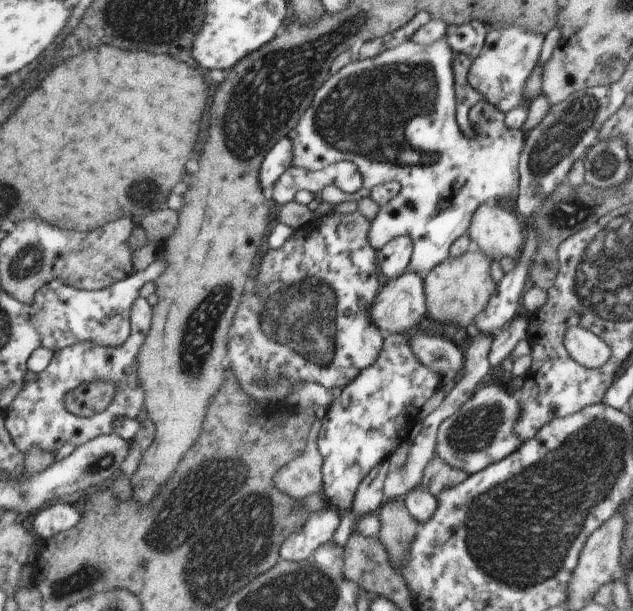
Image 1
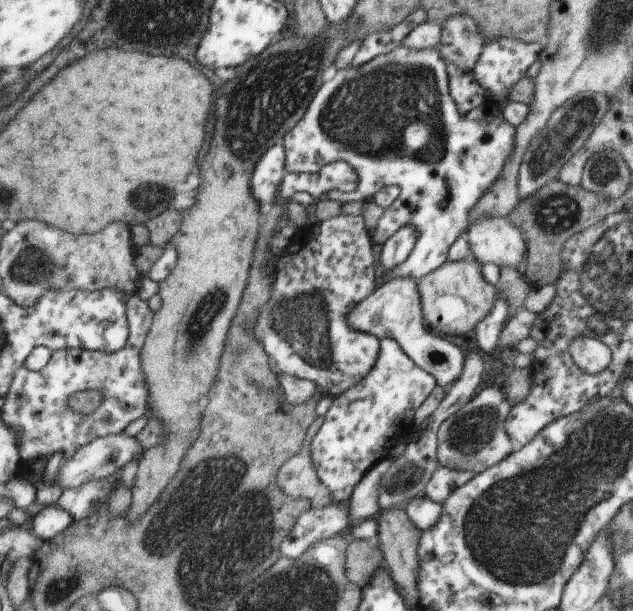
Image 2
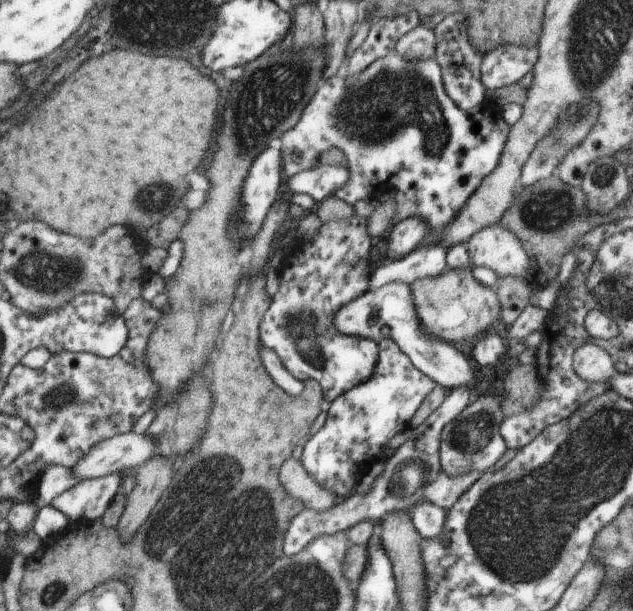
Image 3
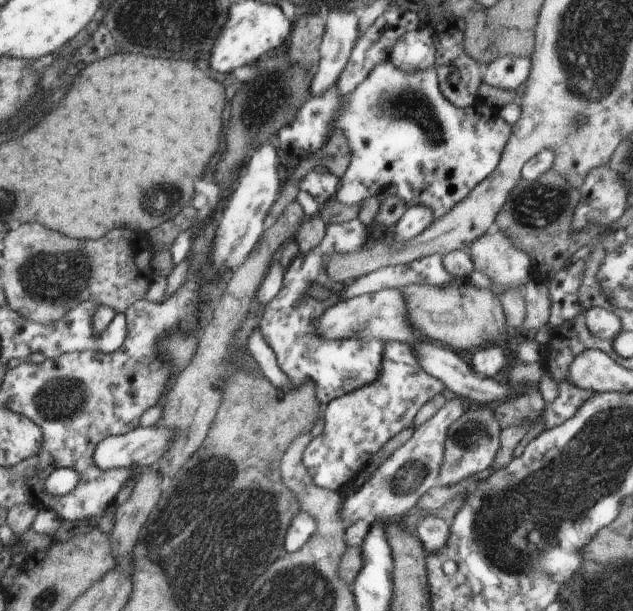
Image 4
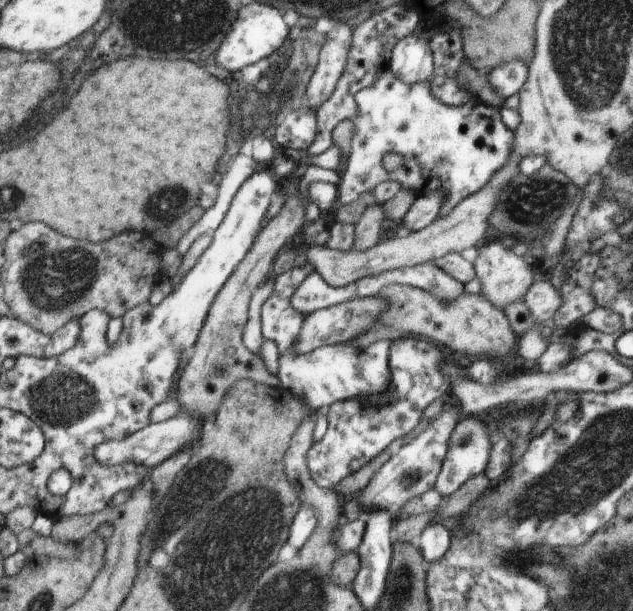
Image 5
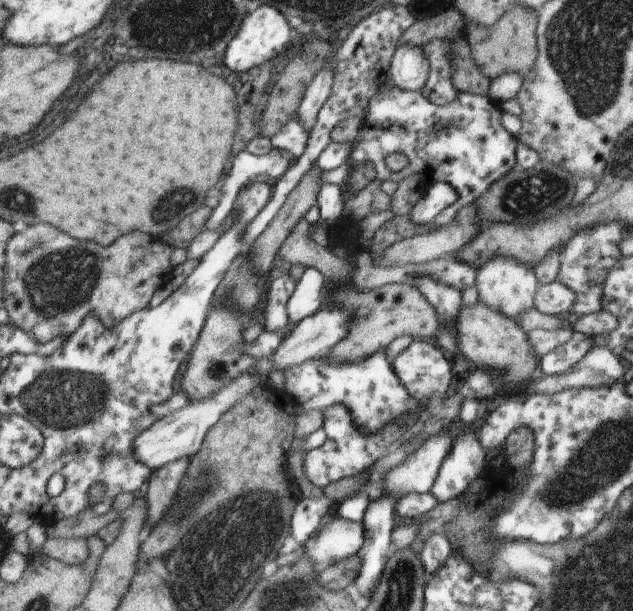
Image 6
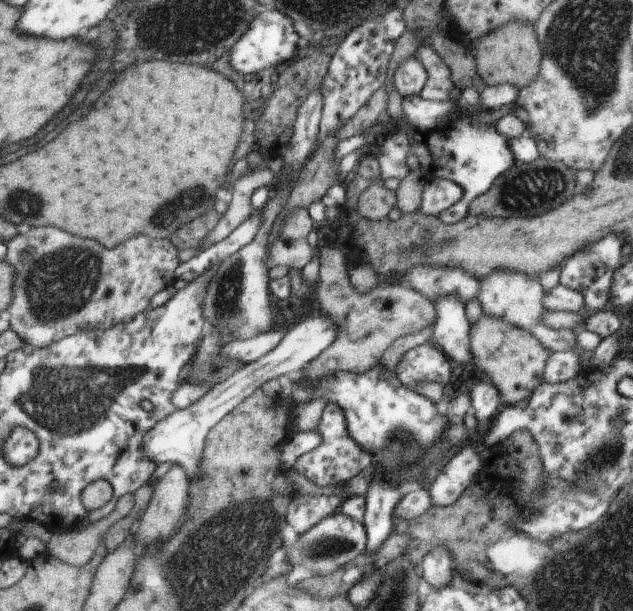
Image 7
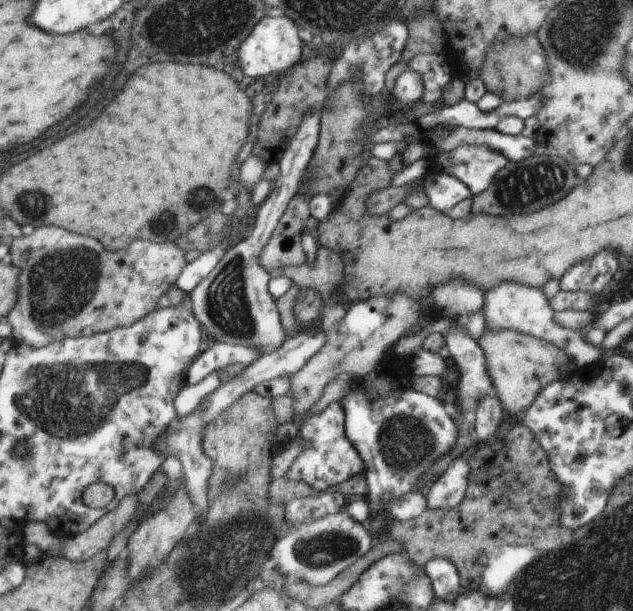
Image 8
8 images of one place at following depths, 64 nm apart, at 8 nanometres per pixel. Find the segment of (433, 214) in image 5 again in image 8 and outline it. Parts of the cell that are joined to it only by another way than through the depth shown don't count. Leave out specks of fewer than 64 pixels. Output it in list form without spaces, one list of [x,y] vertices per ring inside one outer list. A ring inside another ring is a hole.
[[[430,172],[424,178],[424,192],[429,206],[438,212],[446,213],[464,199],[470,199],[472,191],[456,176],[450,173]]]

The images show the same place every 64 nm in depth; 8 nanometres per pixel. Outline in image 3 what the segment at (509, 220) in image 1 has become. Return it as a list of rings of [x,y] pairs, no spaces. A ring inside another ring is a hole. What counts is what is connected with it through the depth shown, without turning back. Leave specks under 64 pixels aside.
[[[494,224],[491,227],[483,228],[477,232],[467,242],[466,249],[471,258],[473,266],[485,266],[496,272],[499,279],[505,277],[527,278],[530,261],[524,251],[523,237],[516,236],[516,233],[509,231],[500,224]]]

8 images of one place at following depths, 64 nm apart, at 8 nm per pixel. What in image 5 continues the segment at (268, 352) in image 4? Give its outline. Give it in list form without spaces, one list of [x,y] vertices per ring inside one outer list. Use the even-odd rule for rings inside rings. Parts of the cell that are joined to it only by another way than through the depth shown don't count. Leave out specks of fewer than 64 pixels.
[[[276,276],[270,277],[270,280],[262,283],[258,288],[256,288],[252,293],[249,304],[249,317],[243,332],[243,343],[244,346],[257,357],[260,357],[260,347],[264,341],[261,322],[261,308],[264,301],[273,291],[275,278]]]

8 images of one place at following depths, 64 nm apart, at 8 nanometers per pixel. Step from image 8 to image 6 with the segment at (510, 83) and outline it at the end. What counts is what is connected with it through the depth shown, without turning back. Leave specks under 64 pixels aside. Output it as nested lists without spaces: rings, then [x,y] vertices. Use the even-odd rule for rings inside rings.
[[[513,5],[492,26],[478,27],[473,23],[465,26],[463,35],[471,48],[471,55],[482,74],[491,82],[504,73],[518,73],[522,80],[529,74],[538,56],[537,14],[529,8]]]

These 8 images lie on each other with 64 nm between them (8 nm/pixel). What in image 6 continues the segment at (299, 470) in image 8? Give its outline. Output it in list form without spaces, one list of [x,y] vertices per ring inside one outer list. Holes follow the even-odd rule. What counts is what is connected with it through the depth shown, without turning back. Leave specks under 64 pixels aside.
[[[414,339],[410,346],[397,356],[392,368],[407,393],[419,402],[419,408],[407,413],[406,417],[388,425],[379,433],[366,437],[355,426],[350,411],[344,405],[335,404],[326,407],[323,410],[322,423],[326,437],[324,444],[302,454],[303,471],[312,484],[324,488],[330,482],[336,482],[346,476],[356,476],[366,471],[378,458],[388,454],[388,446],[392,442],[402,438],[406,432],[412,432],[412,426],[418,420],[420,413],[426,410],[431,396],[436,395],[442,398],[452,379],[450,363],[444,356],[444,352],[440,348],[436,348],[434,344],[424,342],[422,339]]]

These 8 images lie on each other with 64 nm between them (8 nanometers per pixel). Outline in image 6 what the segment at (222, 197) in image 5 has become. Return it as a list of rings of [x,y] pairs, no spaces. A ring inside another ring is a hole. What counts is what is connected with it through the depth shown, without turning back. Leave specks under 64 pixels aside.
[[[274,146],[269,153],[260,156],[250,154],[250,152],[240,152],[232,160],[230,172],[224,180],[224,188],[222,188],[224,199],[220,200],[218,207],[212,210],[205,224],[205,230],[218,228],[223,223],[227,214],[233,209],[242,184],[261,174],[268,176],[274,183],[292,162],[296,162],[296,158],[290,152],[279,150]]]

